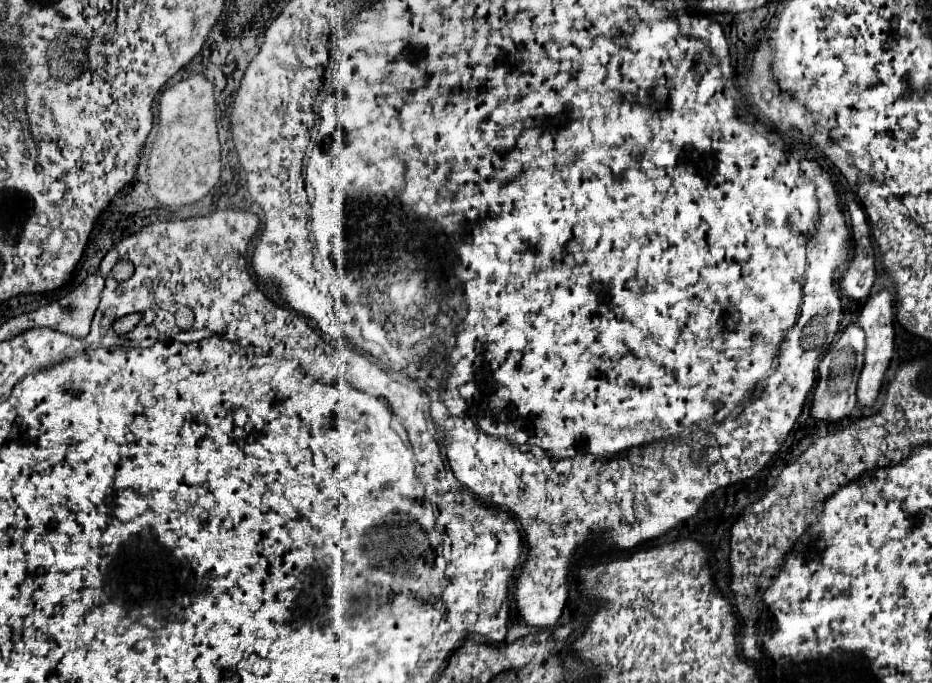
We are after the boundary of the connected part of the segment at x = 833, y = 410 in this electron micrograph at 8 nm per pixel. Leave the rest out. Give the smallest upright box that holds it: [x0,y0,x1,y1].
[810,325,864,423]

